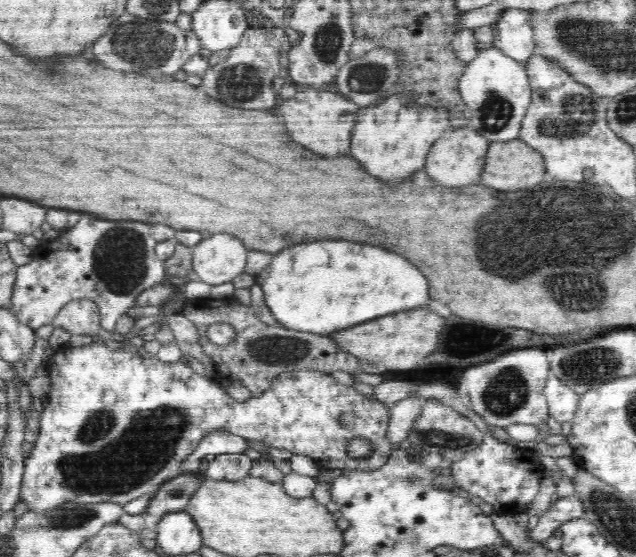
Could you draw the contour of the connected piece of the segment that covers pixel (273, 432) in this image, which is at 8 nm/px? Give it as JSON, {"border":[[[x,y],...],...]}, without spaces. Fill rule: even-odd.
{"border":[[[92,342],[89,345],[82,347],[74,346],[69,347],[65,352],[54,352],[51,360],[46,364],[48,369],[48,375],[50,378],[50,391],[44,399],[43,412],[41,412],[41,418],[39,420],[39,436],[37,436],[36,442],[33,444],[32,450],[26,454],[25,468],[23,474],[22,485],[20,488],[20,498],[27,504],[28,510],[34,510],[34,512],[49,512],[49,510],[55,510],[55,508],[61,507],[67,502],[77,502],[85,504],[97,504],[100,502],[114,502],[123,506],[127,502],[131,502],[143,494],[153,492],[155,486],[159,487],[166,481],[172,479],[175,475],[179,474],[180,464],[185,461],[193,451],[196,450],[199,442],[207,434],[213,434],[213,432],[229,432],[245,438],[250,441],[259,441],[267,447],[273,447],[277,449],[285,449],[292,452],[293,455],[305,455],[312,458],[316,462],[318,467],[324,471],[331,471],[339,469],[345,470],[359,470],[365,472],[365,470],[377,470],[381,466],[385,465],[386,460],[390,457],[391,451],[395,448],[393,445],[387,443],[387,430],[389,428],[389,412],[390,406],[386,403],[381,403],[379,400],[367,399],[365,395],[357,392],[354,387],[347,386],[339,383],[332,375],[328,373],[322,373],[319,371],[310,370],[294,370],[286,373],[281,373],[273,382],[269,388],[261,394],[253,395],[249,400],[244,403],[235,402],[231,396],[221,389],[211,378],[203,377],[189,365],[182,363],[180,360],[177,362],[161,362],[156,358],[145,359],[139,357],[139,355],[131,353],[128,348],[111,350],[105,345],[104,342]],[[345,414],[351,414],[356,419],[355,426],[353,428],[345,428],[341,424],[341,416]],[[354,438],[361,438],[369,441],[373,445],[373,453],[365,457],[352,458],[347,453],[347,446]]]}

